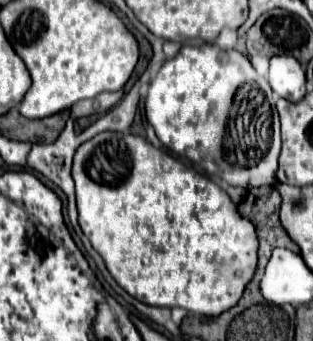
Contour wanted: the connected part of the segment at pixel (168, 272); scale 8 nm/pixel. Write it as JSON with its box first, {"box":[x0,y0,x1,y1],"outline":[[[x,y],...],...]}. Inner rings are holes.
{"box":[72,131,258,317],"outline":[[[104,131],[78,147],[72,165],[76,183],[78,223],[92,247],[102,255],[110,275],[132,297],[156,307],[182,307],[214,317],[234,307],[258,263],[258,235],[250,219],[244,219],[226,191],[214,181],[184,167],[168,153],[156,149],[144,137]]]}

